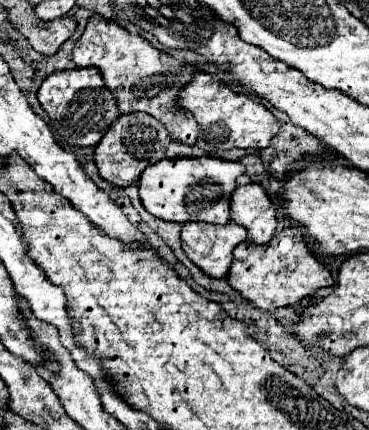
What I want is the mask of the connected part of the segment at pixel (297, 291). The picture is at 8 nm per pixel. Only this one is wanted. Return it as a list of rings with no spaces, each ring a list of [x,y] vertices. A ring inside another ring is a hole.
[[[284,228],[268,244],[242,242],[234,248],[234,260],[228,272],[228,284],[238,290],[256,308],[274,312],[276,308],[294,306],[302,298],[312,296],[316,290],[332,286],[334,278],[330,268],[308,250],[302,228]]]

